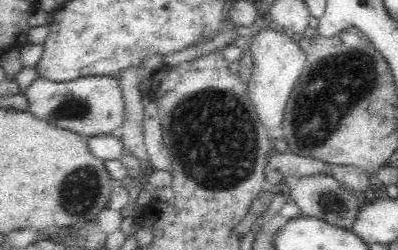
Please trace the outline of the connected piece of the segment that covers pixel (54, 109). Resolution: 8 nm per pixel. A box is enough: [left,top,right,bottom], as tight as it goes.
[23,75,125,138]

